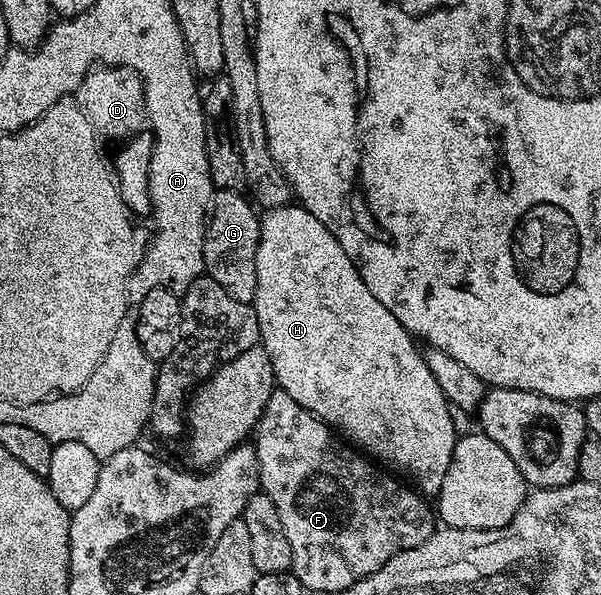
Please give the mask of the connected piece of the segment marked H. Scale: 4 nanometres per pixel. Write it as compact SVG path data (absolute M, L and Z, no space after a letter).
M289 202L283 204L281 208L270 208L260 216L254 307L260 331L258 344L259 347L266 350L266 354L270 354L270 362L274 366L279 391L290 394L290 398L294 398L294 402L298 402L298 406L312 412L329 428L339 433L345 441L351 442L357 449L367 453L369 457L375 458L377 461L385 460L386 463L408 472L409 478L407 477L407 479L425 497L439 497L442 490L442 478L446 478L446 470L450 470L450 458L454 454L454 446L458 439L456 424L452 421L453 409L442 394L442 386L438 386L438 382L434 382L434 374L430 374L430 366L424 361L421 349L416 349L418 344L412 333L400 325L398 318L394 318L394 314L390 314L390 310L386 310L386 306L382 306L382 302L378 302L378 298L374 298L374 294L370 294L370 286L366 286L366 282L362 282L354 262L350 262L350 258L346 254L346 250L342 250L338 238L334 238L334 234L330 234L330 230L326 230L326 226L322 226L322 222L318 222L318 218L314 218L314 214L310 214L305 208L300 207L299 203Z

